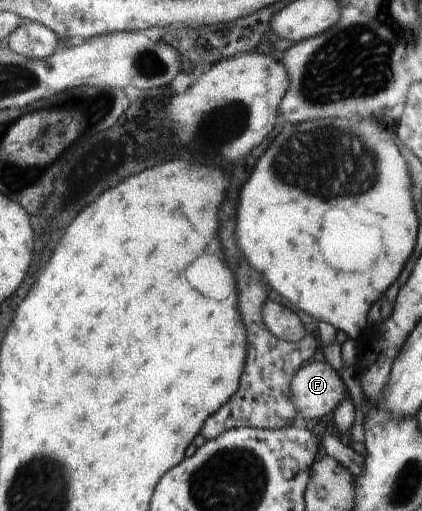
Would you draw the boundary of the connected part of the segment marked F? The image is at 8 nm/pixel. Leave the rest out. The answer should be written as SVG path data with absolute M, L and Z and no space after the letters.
M327 362L303 366L293 376L289 388L298 418L307 422L334 413L341 398L350 396L343 378Z

